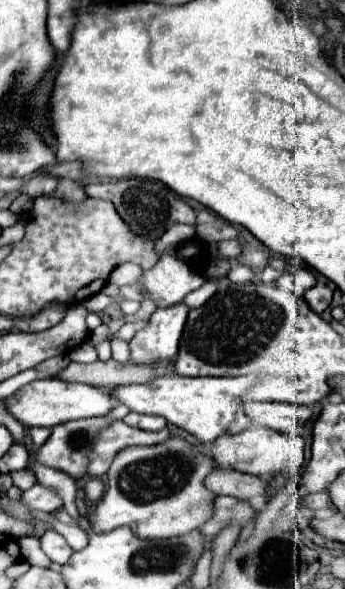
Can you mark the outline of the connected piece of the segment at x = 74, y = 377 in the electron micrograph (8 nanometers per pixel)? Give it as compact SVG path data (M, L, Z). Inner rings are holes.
M115 359L85 363L69 363L57 377L69 383L85 383L93 387L117 387L127 383L147 383L149 379L165 375L165 371L153 371L153 367L141 367L135 363L123 365Z

